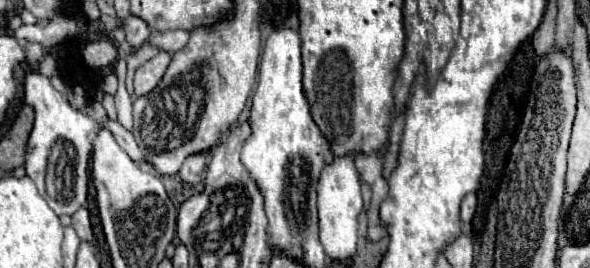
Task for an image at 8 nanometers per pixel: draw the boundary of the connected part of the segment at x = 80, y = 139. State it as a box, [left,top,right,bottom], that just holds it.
[25,74,93,216]

